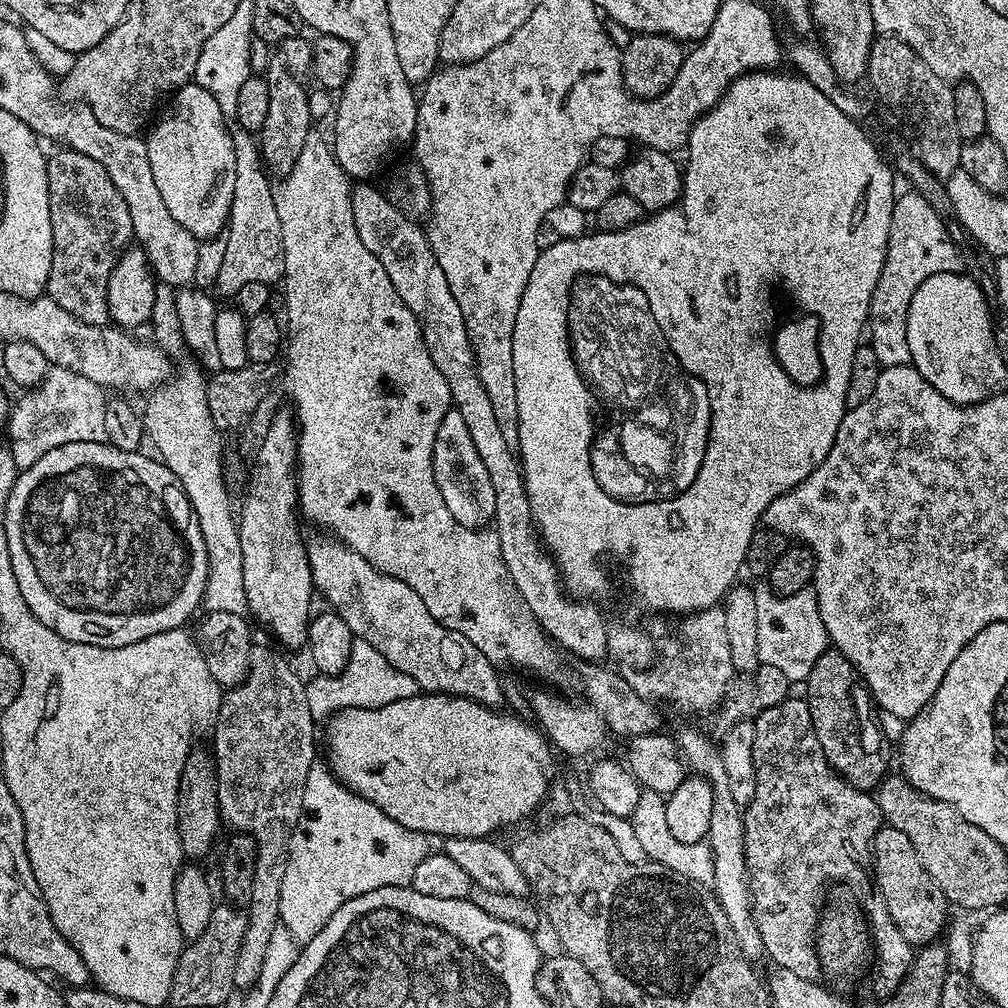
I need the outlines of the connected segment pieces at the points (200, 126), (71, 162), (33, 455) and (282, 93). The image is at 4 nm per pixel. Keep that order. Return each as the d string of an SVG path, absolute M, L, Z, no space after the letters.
M195 82L181 86L171 97L170 103L172 109L160 121L155 121L156 129L146 136L150 171L154 173L154 182L158 185L158 191L166 201L166 207L170 209L173 218L186 226L186 230L190 230L190 234L197 241L205 242L211 236L219 237L225 231L228 216L231 214L235 178L232 133L229 126L224 125L226 114L218 110L218 102L214 102L213 96Z
M56 150L48 156L46 166L46 182L50 198L50 230L52 231L52 261L46 285L46 294L62 310L74 314L82 322L90 326L105 327L109 323L108 287L110 274L114 266L133 243L130 210L126 210L126 202L122 194L118 194L118 186L110 180L110 174L94 158L86 158L86 154L78 154L71 150Z
M49 367L39 386L25 391L20 401L15 401L11 409L6 427L6 443L17 469L23 470L34 466L42 454L50 454L58 446L66 446L66 442L98 442L106 441L106 406L109 397L105 389L99 388L90 378L82 378L69 368Z
M276 58L269 63L263 73L266 86L270 90L270 107L266 114L266 126L258 133L260 153L269 173L283 178L294 170L294 162L298 162L298 154L302 154L302 146L306 146L306 138L313 131L312 128L312 104L308 101L308 92L305 85L280 59Z

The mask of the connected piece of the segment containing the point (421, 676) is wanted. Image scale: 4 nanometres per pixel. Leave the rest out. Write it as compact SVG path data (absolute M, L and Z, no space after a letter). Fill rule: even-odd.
M309 535L306 540L312 587L319 595L320 592L324 595L324 600L328 603L325 605L337 612L346 626L350 626L355 639L370 642L370 646L377 648L386 662L402 670L402 674L410 674L410 678L414 678L418 688L425 693L465 696L467 700L484 704L493 710L503 705L500 704L504 700L504 688L500 685L501 673L495 664L488 661L486 654L482 654L482 650L478 650L478 646L470 642L470 638L462 638L462 634L442 626L434 618L434 614L426 610L426 602L422 602L422 598L414 594L414 590L410 590L406 582L378 571L369 557L358 554L353 548L347 548L331 535L320 535L324 536Z

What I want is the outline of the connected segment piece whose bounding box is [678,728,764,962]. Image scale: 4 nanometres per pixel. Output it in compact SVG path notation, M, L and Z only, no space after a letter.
M684 728L678 735L680 759L695 775L704 777L712 785L714 806L710 814L710 826L706 843L712 854L712 882L716 901L726 914L726 922L730 922L730 930L734 930L734 938L744 957L749 962L756 962L764 956L762 934L758 934L758 926L752 917L752 894L748 891L748 871L744 857L744 818L741 805L730 798L730 782L726 782L726 766L722 766L721 749L712 740L707 740L696 728Z

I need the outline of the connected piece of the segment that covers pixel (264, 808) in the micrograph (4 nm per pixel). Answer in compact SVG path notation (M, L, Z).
M253 647L250 654L248 677L237 686L227 689L220 702L220 713L214 721L216 737L211 747L216 761L218 778L218 806L220 819L237 833L254 838L256 843L256 865L254 866L254 890L250 890L250 902L246 905L246 935L234 962L234 989L249 990L256 987L262 962L274 931L280 924L278 898L282 898L282 877L286 875L288 843L294 826L302 814L302 794L306 790L306 774L310 774L316 756L316 727L309 703L306 700L305 681L279 656L279 651Z

